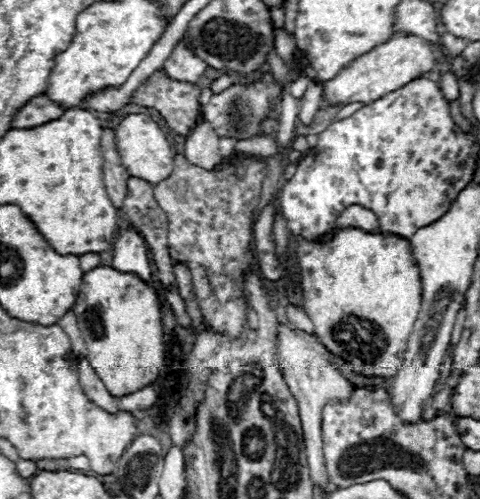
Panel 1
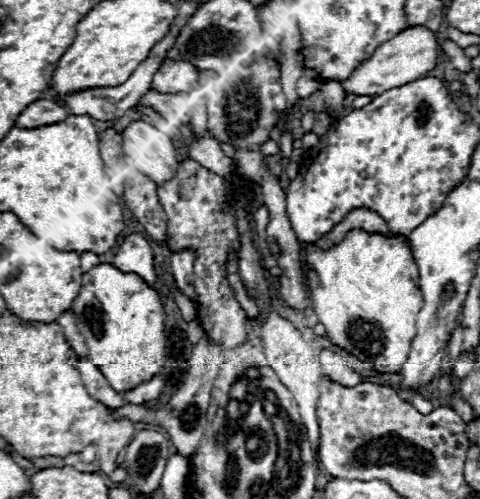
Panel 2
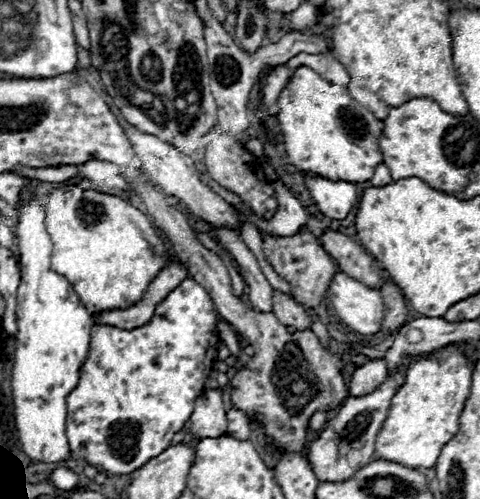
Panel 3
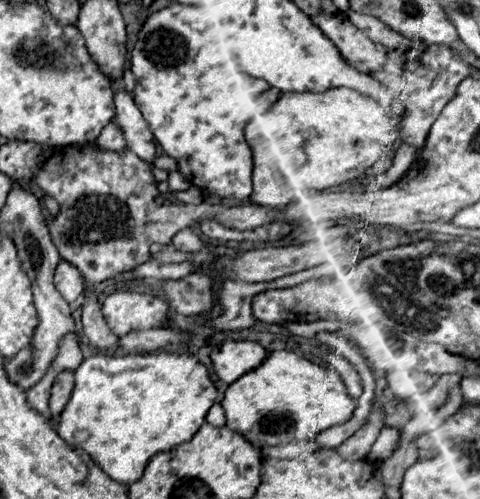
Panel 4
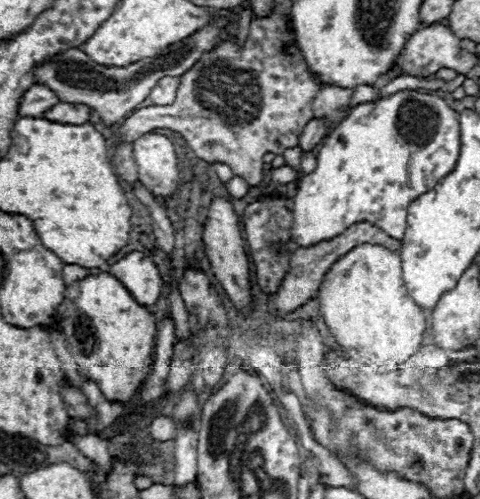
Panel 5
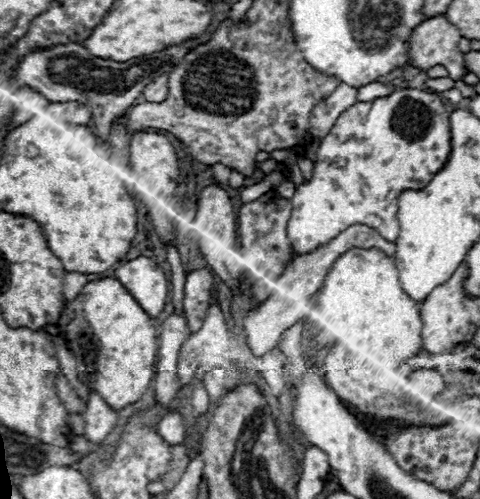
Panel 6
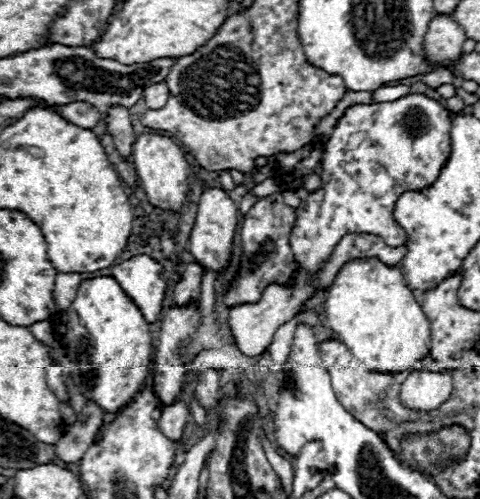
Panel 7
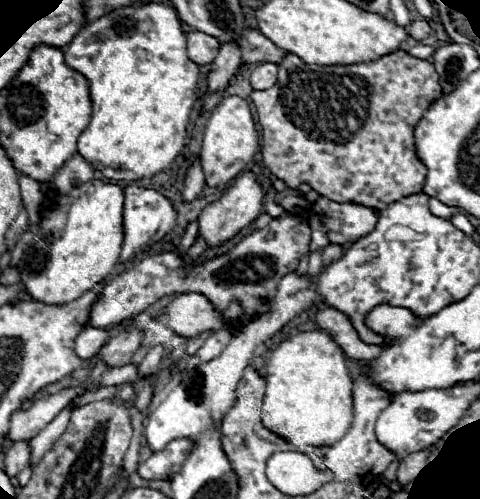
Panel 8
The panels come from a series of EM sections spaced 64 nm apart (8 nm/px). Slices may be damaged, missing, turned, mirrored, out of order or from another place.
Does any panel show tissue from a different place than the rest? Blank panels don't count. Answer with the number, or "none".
none

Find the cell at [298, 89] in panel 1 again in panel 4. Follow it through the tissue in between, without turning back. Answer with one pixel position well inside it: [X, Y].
[111, 137]

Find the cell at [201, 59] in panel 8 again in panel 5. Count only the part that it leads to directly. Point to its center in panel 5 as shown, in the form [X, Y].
[68, 114]

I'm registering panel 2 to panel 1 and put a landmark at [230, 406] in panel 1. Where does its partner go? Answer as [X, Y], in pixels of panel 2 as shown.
[233, 403]

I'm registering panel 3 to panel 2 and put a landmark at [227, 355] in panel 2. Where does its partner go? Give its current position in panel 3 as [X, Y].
[215, 143]

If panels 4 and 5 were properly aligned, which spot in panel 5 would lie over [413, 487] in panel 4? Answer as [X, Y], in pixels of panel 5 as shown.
[61, 477]

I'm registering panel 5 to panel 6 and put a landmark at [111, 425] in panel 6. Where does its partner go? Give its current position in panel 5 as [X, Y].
[107, 422]

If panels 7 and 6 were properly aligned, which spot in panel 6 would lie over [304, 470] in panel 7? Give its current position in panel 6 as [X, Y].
[308, 473]

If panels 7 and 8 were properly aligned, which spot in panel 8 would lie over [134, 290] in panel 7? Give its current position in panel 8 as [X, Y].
[131, 217]

